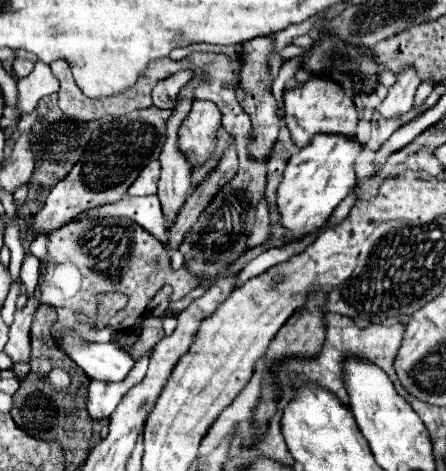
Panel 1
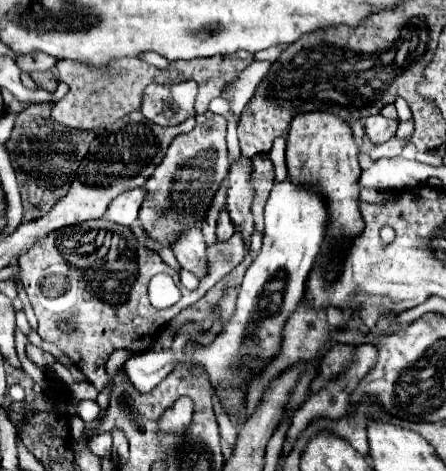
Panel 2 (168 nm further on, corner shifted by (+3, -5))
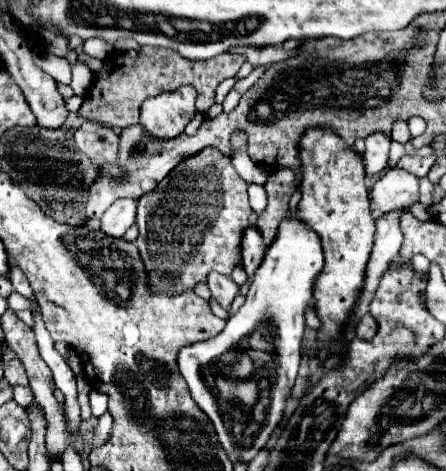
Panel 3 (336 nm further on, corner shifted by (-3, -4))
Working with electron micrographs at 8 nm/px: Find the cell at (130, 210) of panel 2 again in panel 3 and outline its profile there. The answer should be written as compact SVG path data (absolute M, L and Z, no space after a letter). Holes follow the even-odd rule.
M118 200L104 212L100 230L106 236L122 238L124 232L134 224L134 220L136 220L136 202L134 200Z

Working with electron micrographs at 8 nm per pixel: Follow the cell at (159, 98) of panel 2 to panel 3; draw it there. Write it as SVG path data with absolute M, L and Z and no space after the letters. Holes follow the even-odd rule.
M182 86L174 92L148 98L142 104L140 126L152 138L172 140L174 136L182 134L186 124L196 116L194 102L196 90L192 86Z

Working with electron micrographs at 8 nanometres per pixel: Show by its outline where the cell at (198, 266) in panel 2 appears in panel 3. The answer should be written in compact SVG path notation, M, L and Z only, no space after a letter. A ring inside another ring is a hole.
M210 274L208 276L208 288L212 290L212 298L228 312L232 306L232 300L238 294L238 284L232 282L232 278L222 274Z

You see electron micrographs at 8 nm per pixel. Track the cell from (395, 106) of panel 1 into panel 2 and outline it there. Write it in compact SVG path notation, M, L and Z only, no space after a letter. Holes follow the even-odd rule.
M370 115L364 121L364 129L366 129L366 135L372 139L372 143L382 143L382 141L388 141L390 137L396 135L398 123L400 123L398 119L386 119L382 115Z

